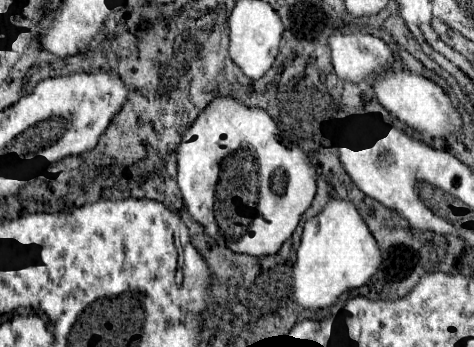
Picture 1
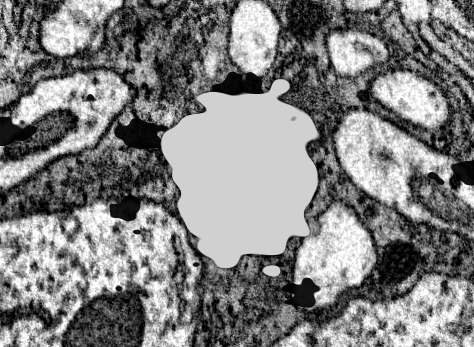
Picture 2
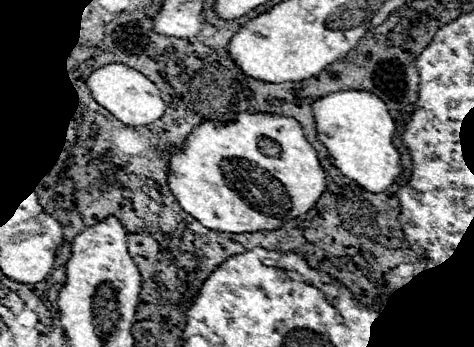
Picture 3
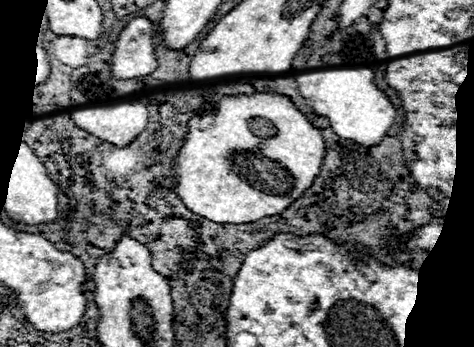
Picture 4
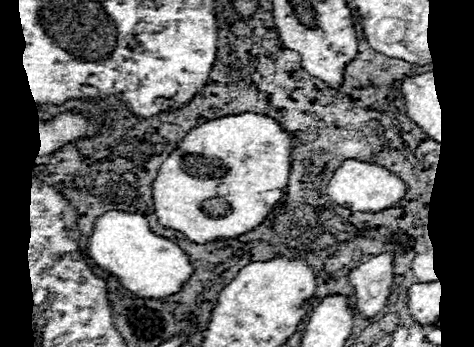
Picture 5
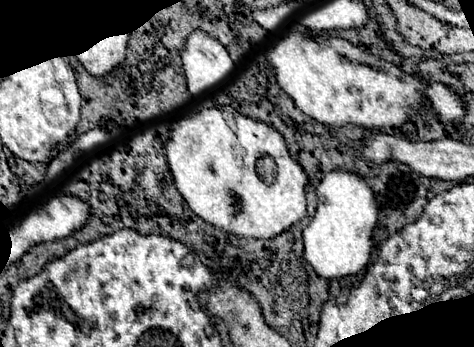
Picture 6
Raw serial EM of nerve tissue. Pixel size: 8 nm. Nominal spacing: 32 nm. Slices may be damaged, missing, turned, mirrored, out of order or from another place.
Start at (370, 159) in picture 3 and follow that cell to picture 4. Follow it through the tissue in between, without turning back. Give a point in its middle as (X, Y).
(338, 83)

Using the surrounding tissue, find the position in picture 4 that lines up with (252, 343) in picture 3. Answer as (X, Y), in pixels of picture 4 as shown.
(297, 322)

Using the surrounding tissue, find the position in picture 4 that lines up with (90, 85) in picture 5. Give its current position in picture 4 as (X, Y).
(362, 281)

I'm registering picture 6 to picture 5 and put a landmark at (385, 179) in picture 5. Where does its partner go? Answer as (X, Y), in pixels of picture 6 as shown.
(194, 50)

